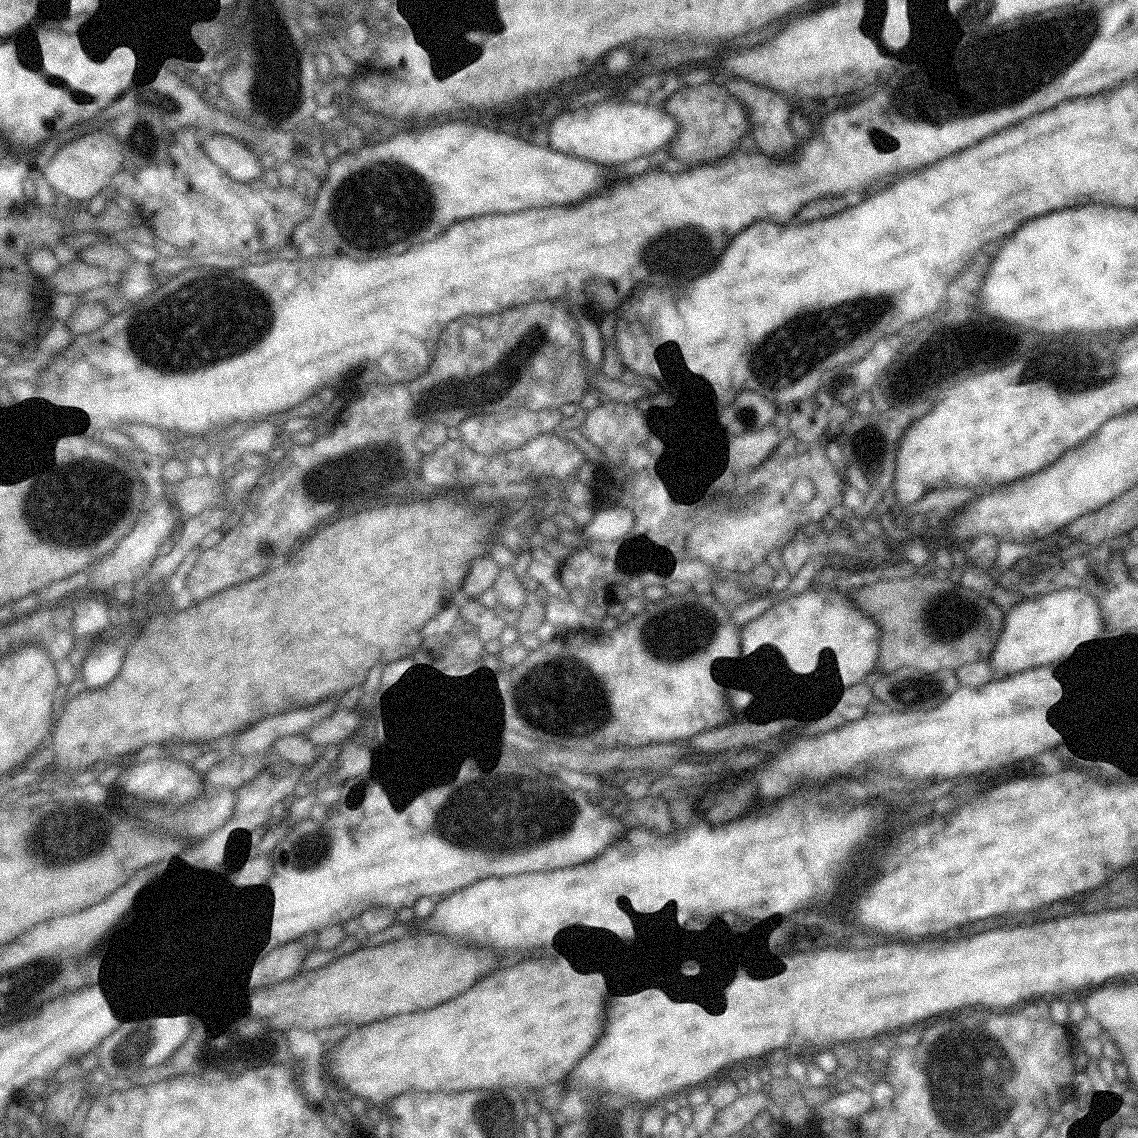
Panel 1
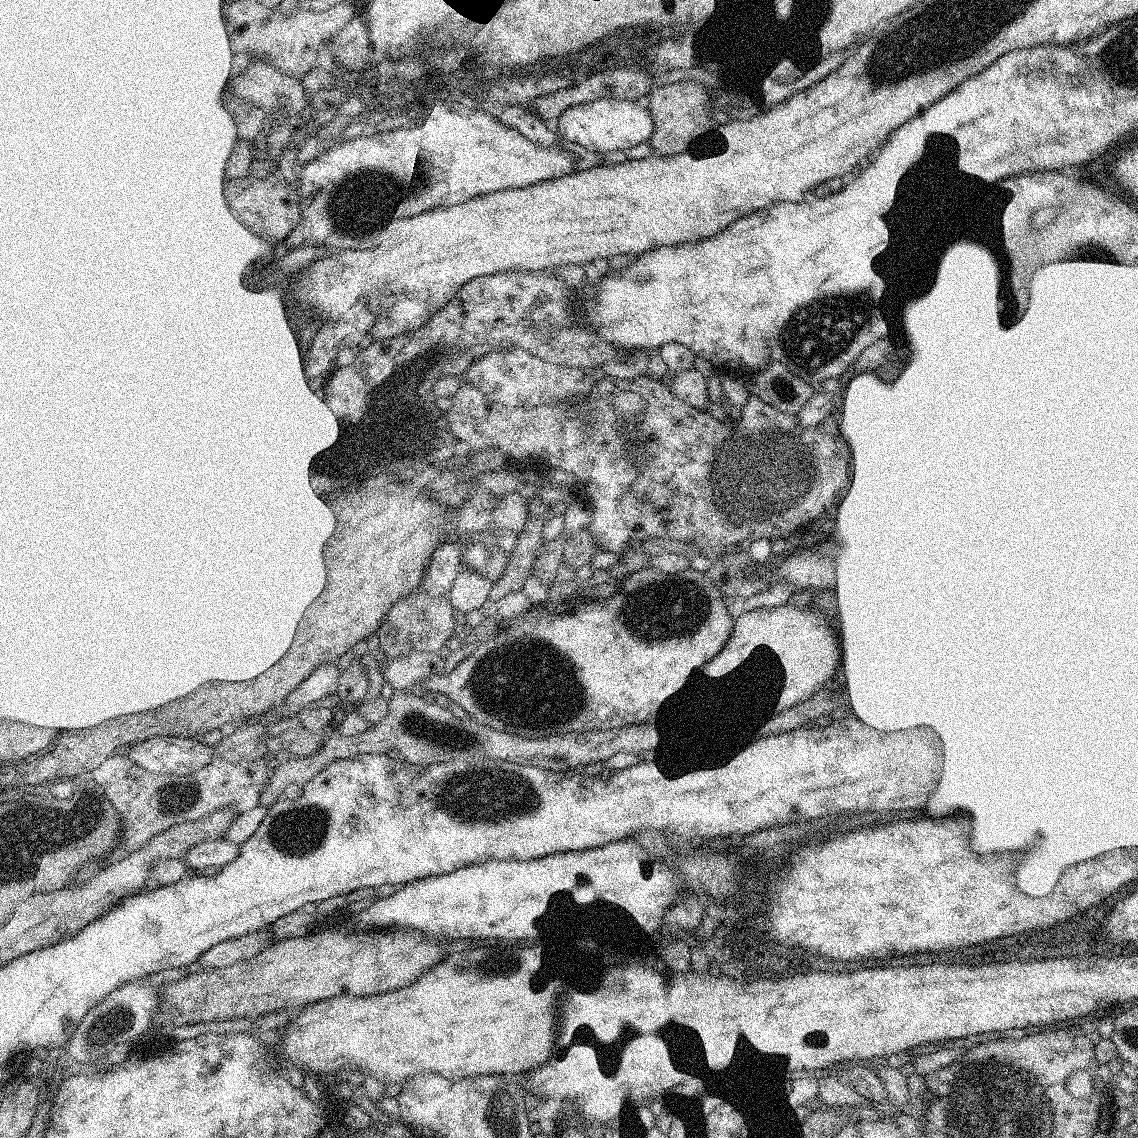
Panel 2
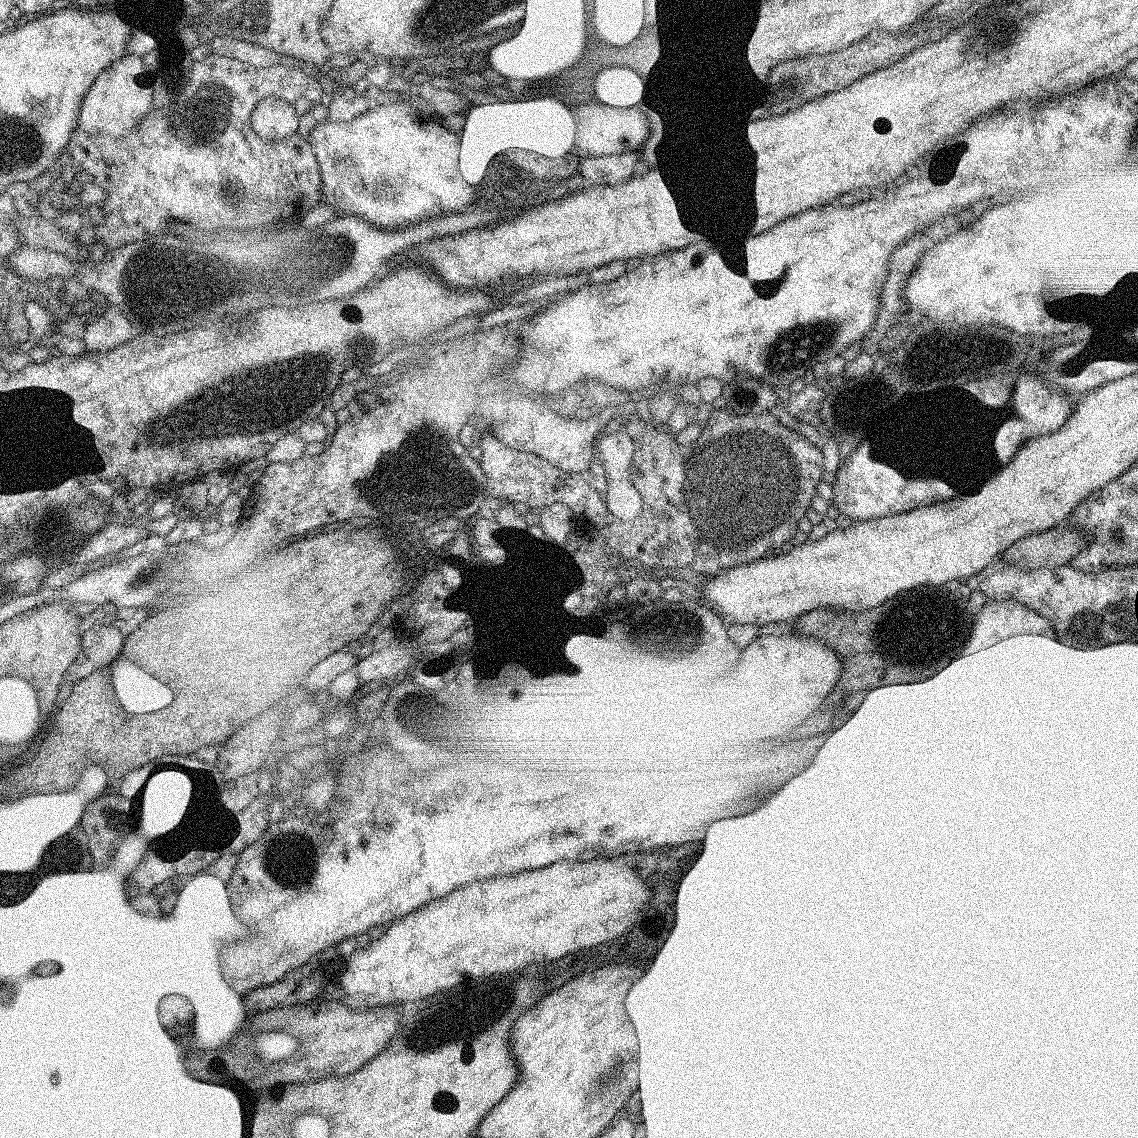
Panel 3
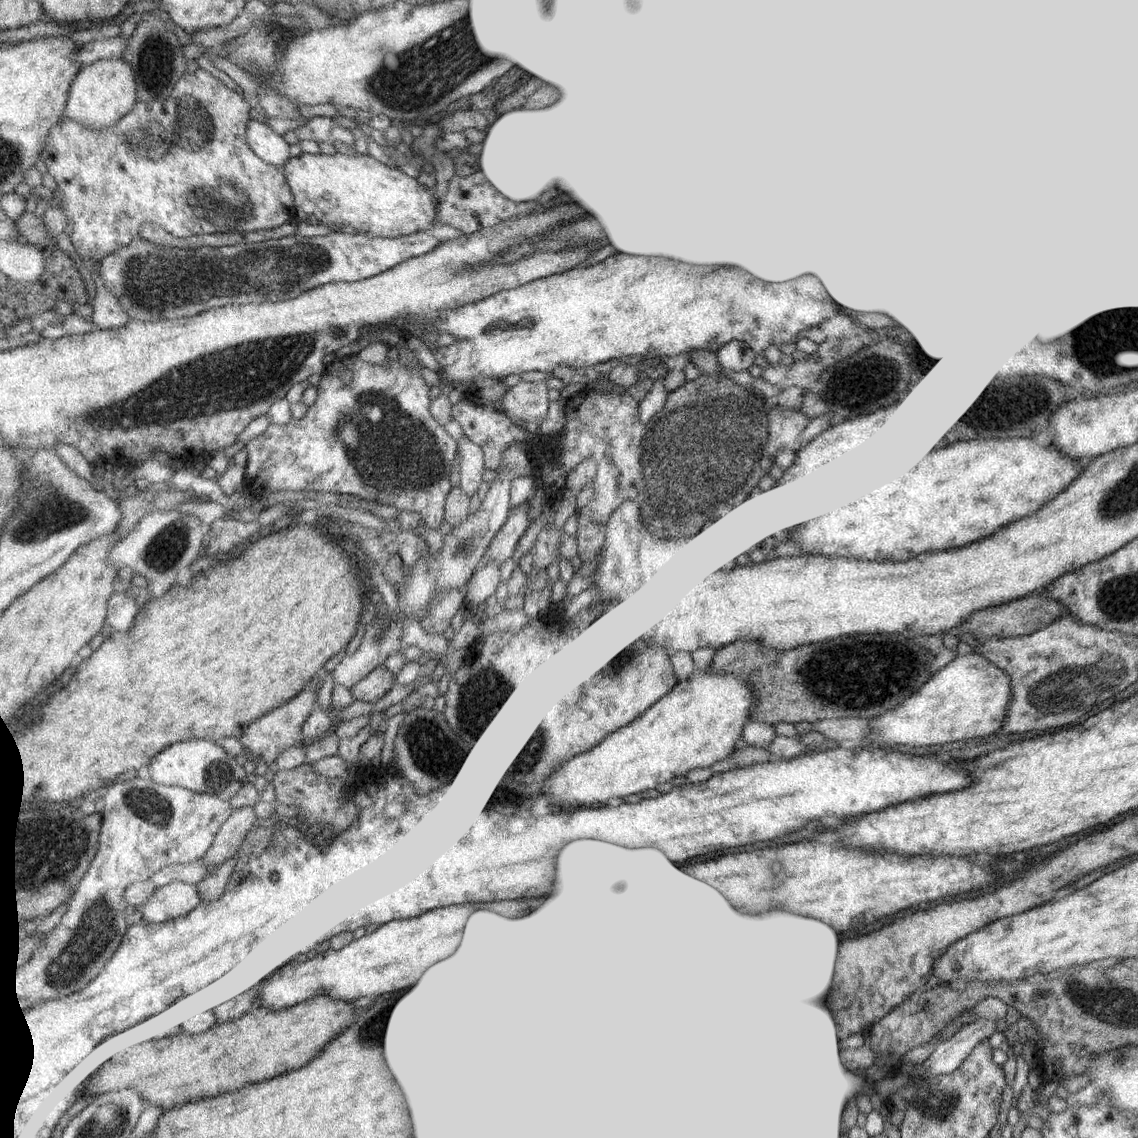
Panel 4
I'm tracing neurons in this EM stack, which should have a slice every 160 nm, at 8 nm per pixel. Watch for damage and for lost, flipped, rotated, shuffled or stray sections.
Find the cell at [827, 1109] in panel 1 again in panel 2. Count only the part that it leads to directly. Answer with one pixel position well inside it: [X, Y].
[880, 1135]

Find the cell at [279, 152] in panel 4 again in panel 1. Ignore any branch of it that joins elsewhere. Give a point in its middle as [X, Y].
[239, 163]

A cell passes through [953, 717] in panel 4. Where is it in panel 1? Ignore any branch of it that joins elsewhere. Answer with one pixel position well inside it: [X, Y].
[1048, 629]

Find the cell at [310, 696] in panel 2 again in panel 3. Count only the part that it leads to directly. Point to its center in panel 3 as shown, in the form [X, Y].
[329, 667]

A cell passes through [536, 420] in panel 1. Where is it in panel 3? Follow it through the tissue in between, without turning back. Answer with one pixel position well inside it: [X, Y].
[518, 422]

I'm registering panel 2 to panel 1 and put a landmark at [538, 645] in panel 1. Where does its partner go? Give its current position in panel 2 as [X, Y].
[515, 622]

